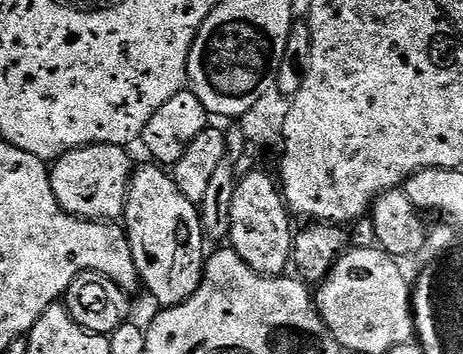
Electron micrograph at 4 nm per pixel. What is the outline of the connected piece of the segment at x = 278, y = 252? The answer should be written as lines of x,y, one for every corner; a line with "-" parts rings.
261,171
243,174
236,184
229,219
231,248
251,269
263,277
279,277
287,270
284,269
287,265
289,268
294,240
293,218
276,177

